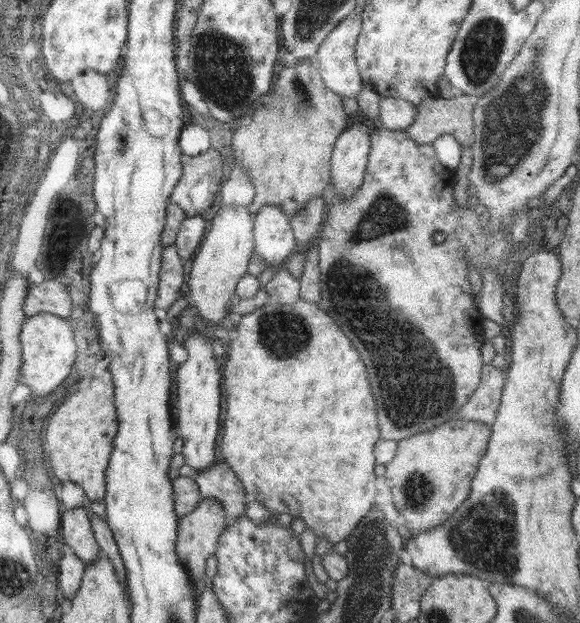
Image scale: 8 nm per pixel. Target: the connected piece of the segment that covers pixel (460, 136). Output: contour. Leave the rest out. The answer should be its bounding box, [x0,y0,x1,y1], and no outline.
[405,92,475,146]

